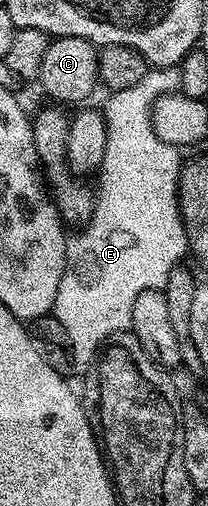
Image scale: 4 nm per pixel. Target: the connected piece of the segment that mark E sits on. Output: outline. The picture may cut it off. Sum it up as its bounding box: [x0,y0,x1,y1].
[53,66,189,371]

